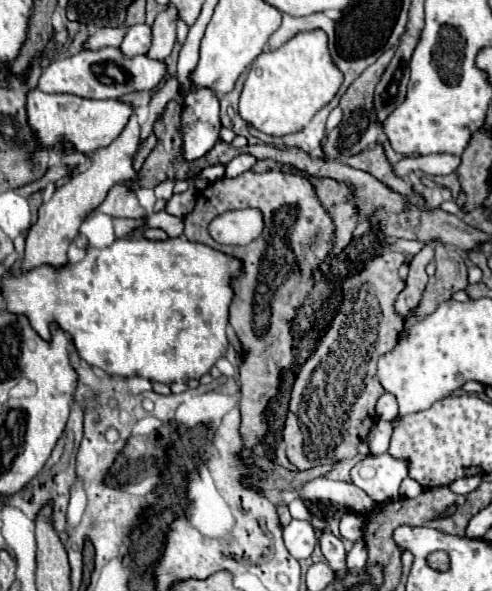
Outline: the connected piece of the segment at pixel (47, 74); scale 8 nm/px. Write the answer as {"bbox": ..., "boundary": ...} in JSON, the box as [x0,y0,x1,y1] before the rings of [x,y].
{"bbox":[38,47,168,99],"boundary":[[[102,47],[100,51],[82,51],[54,61],[44,69],[38,89],[44,93],[72,93],[88,99],[116,99],[134,91],[154,91],[166,75],[168,67],[160,59],[148,59],[148,55],[128,59],[118,47]]]}

